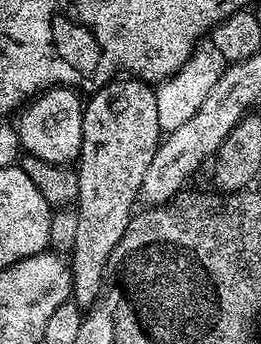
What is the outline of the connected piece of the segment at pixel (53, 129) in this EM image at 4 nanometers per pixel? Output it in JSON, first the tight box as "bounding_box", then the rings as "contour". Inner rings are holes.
{"bounding_box":[17,88,84,165],"contour":[[[48,88],[40,92],[18,113],[17,131],[22,151],[50,164],[74,165],[82,150],[84,101],[74,88]]]}

